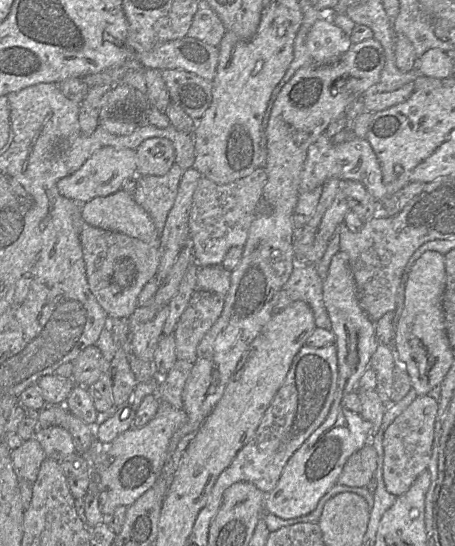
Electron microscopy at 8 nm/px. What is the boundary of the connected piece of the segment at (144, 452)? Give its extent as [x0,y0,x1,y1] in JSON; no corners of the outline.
[99,400,186,517]

